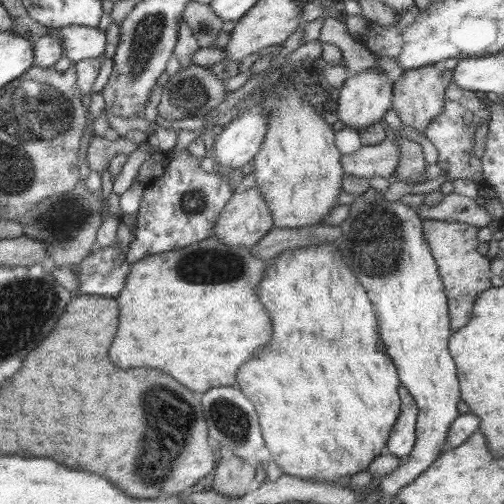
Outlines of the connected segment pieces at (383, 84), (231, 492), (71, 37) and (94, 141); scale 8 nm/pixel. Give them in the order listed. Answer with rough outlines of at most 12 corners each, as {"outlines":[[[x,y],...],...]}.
{"outlines":[[[379,70],[349,76],[338,120],[356,131],[390,109],[392,84]],[[231,455],[217,461],[211,490],[247,492],[255,466]],[[97,27],[56,28],[62,53],[74,64],[101,56],[105,35]],[[94,135],[86,163],[100,175],[135,152],[139,144],[126,138]]]}

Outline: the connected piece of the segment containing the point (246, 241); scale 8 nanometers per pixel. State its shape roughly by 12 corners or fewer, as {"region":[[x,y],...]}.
{"region":[[256,187],[240,188],[210,237],[250,248],[272,227]]}

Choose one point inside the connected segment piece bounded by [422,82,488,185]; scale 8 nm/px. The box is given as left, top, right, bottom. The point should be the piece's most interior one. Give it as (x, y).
(451, 132)

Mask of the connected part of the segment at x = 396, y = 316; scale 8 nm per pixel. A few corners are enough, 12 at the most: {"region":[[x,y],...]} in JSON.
{"region":[[361,195],[335,244],[367,290],[415,444],[440,454],[459,402],[448,306],[415,208]]}

